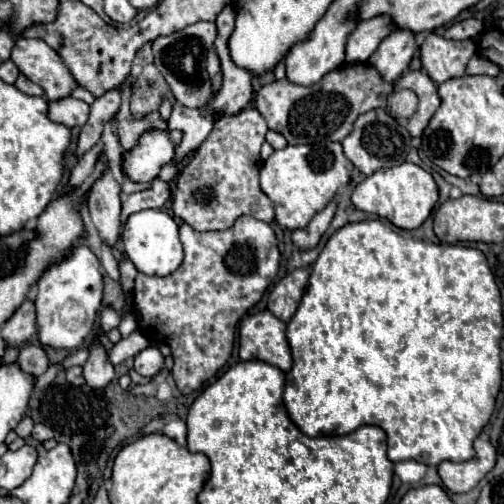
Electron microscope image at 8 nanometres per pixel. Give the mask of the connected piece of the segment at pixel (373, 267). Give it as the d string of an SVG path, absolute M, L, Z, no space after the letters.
M379 219L349 223L333 233L311 267L309 287L299 303L297 313L287 325L287 339L293 353L293 367L287 373L283 403L293 423L309 437L319 435L347 435L361 425L377 425L387 433L389 459L393 463L415 459L425 465L439 465L441 461L469 461L475 455L473 441L479 437L483 427L489 423L495 399L501 389L501 335L503 335L503 313L501 293L495 277L487 265L485 255L479 249L463 245L435 245L421 239L405 239L395 233L389 225Z

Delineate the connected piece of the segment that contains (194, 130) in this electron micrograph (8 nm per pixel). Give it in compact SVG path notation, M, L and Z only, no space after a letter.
M175 101L167 125L169 125L169 129L183 131L181 145L177 145L177 153L173 157L173 161L181 161L191 151L195 151L201 145L201 141L207 139L213 123L209 121L209 113L197 113L197 109L189 109L189 107L181 105L179 101Z

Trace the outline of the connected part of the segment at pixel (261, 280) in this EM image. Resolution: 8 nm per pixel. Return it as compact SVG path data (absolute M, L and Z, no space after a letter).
M249 215L239 217L235 225L227 231L199 233L191 225L183 223L179 227L179 235L185 249L183 263L167 277L149 277L145 273L139 273L133 291L133 309L139 319L141 331L147 337L161 339L171 347L175 359L171 373L177 389L183 395L191 395L193 391L201 389L209 379L213 379L217 371L229 361L235 343L237 323L251 307L261 301L263 293L273 283L279 271L279 249L271 225Z

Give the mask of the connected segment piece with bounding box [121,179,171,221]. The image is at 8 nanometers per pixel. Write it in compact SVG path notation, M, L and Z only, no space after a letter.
M157 179L157 181L153 181L153 185L149 189L133 193L133 195L129 195L127 201L123 201L121 219L125 221L131 213L141 211L141 209L161 209L169 197L171 197L169 181Z

